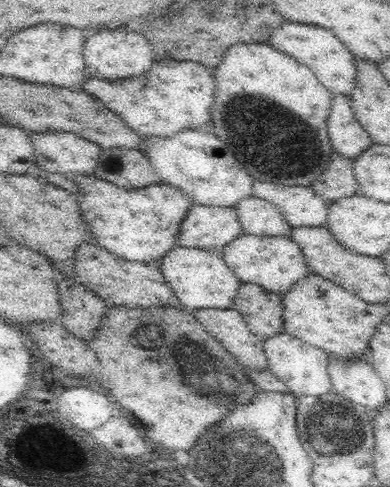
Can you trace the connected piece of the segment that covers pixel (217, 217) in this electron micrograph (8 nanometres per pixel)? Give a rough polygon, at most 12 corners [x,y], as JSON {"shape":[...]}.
{"shape":[[195,203],[176,243],[222,252],[241,235],[235,207]]}

